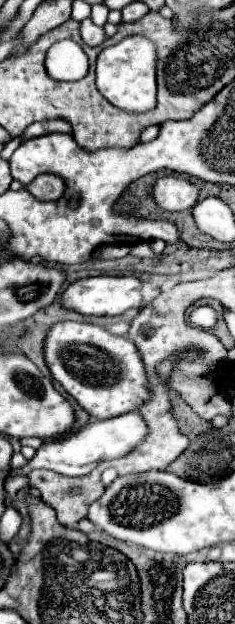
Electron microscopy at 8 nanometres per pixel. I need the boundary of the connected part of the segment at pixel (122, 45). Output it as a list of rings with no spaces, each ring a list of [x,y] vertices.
[[[140,35],[126,37],[124,41],[120,41],[120,43],[112,45],[112,47],[106,47],[98,55],[98,63],[96,63],[98,91],[104,97],[108,97],[108,101],[112,99],[110,101],[112,105],[116,105],[119,109],[127,112],[146,113],[146,111],[154,109],[154,105],[156,105],[154,57],[156,57],[154,43],[150,43],[146,37],[140,37]]]

